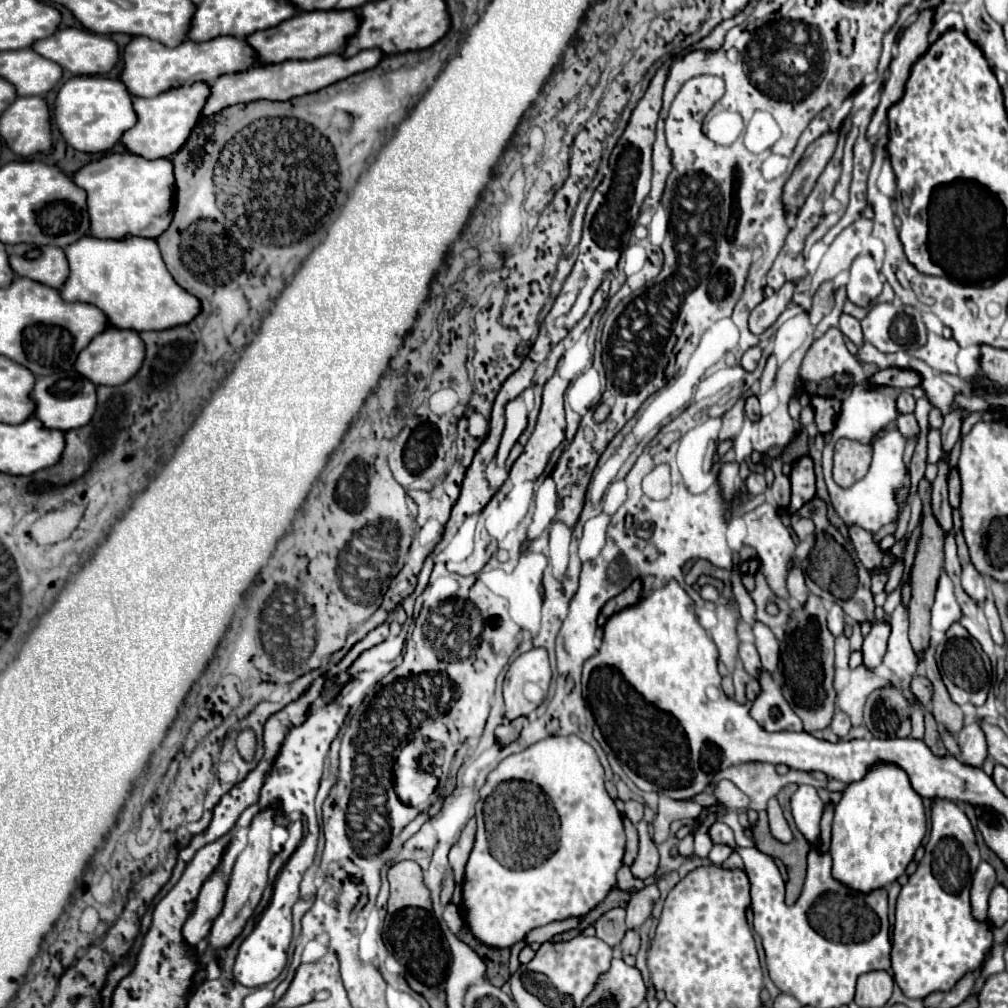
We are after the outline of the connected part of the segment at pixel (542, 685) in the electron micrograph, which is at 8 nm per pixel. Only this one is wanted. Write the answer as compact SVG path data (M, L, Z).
M533 648L517 656L503 682L505 716L509 720L529 716L545 700L550 684L551 666L545 648Z

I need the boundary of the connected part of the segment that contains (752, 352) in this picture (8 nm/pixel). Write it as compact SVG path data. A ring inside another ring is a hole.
M753 346L753 348L749 348L749 350L743 354L741 366L743 366L747 372L753 372L753 370L757 368L759 358L761 358L761 348L759 348L759 346Z

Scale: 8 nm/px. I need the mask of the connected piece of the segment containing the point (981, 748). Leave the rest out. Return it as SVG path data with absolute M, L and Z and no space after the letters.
M979 722L963 726L963 730L957 734L957 740L961 746L961 760L981 768L987 758L987 742Z

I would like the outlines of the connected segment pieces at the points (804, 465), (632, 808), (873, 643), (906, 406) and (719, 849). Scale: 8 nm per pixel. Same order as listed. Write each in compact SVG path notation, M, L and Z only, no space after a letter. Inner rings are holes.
M805 454L805 456L801 456L799 460L793 462L789 480L791 480L793 496L791 496L791 506L787 510L783 510L787 514L799 510L805 502L809 502L809 500L815 498L816 479L815 474L813 474L813 460L811 460L811 456Z
M633 800L625 802L625 816L627 816L633 824L637 824L639 820L643 820L643 804L633 802Z
M875 622L869 636L863 640L863 650L861 652L863 652L863 666L867 670L875 672L881 666L889 634L891 634L891 626L887 622Z
M901 392L897 396L897 410L899 410L899 414L909 414L909 412L913 412L913 408L915 408L915 398L909 392Z
M715 844L715 846L711 848L711 852L709 852L709 860L711 860L713 864L721 866L721 864L723 864L723 860L727 860L731 852L733 852L731 848L727 848L727 846L721 846L721 844Z

